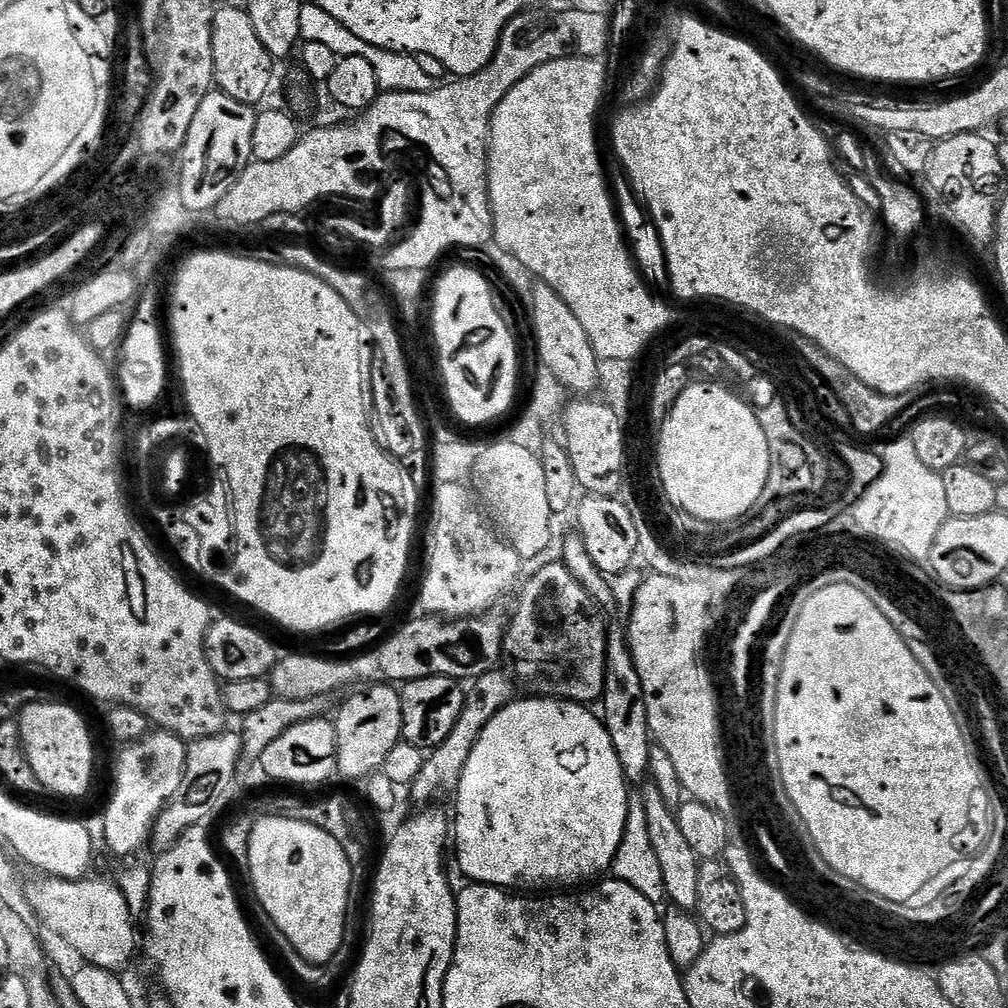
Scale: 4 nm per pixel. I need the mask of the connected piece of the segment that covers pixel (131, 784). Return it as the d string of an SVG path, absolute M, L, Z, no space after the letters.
M152 730L125 748L128 749L121 754L120 761L116 764L116 789L104 812L104 840L110 851L117 852L120 856L132 856L144 847L149 847L152 828L160 817L160 811L179 794L184 772L188 769L188 744L172 732Z

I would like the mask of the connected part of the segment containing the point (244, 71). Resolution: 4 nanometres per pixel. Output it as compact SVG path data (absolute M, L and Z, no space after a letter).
M217 7L213 22L213 52L215 87L230 94L230 98L238 98L238 102L260 106L272 88L274 57L266 50L266 46L262 46L262 38L258 38L254 22L250 22L243 7Z

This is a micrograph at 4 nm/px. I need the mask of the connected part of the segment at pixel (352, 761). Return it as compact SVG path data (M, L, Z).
M391 683L373 684L363 690L356 690L352 697L339 708L334 716L338 734L336 771L348 780L363 781L383 769L386 754L394 750L403 730L403 700L401 689Z

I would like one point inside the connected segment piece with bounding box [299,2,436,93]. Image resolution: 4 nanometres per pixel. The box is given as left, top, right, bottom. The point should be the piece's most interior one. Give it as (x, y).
(396, 71)

